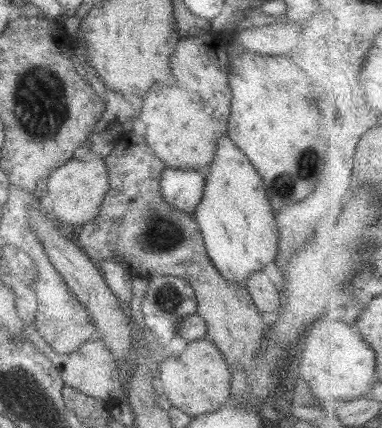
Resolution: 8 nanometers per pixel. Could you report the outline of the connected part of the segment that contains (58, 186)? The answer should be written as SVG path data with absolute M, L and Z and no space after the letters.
M89 152L84 158L70 158L46 178L46 194L52 205L51 214L62 225L77 230L84 223L92 223L98 216L109 179L103 157Z

